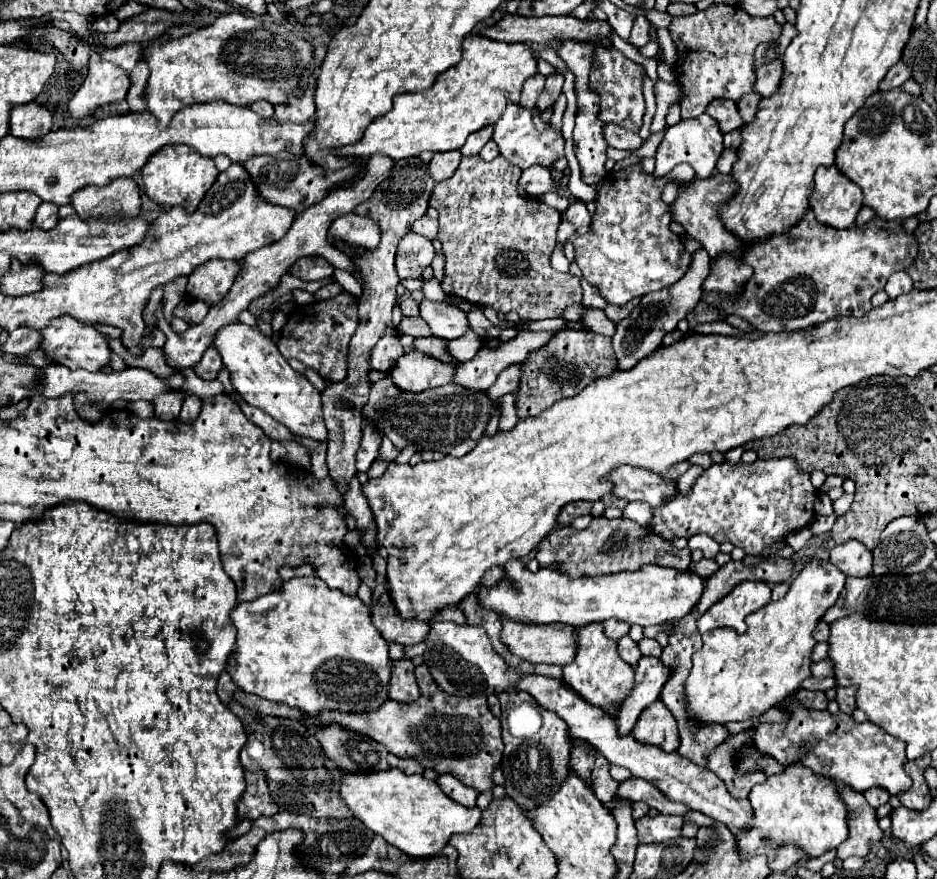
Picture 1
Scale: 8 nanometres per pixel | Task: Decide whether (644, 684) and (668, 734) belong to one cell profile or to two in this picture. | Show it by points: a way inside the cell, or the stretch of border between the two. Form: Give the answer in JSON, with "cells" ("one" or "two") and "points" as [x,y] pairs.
{"cells":"two","points":[[632,734],[639,715],[642,715],[642,712],[648,706],[651,706],[651,703],[661,700]]}

